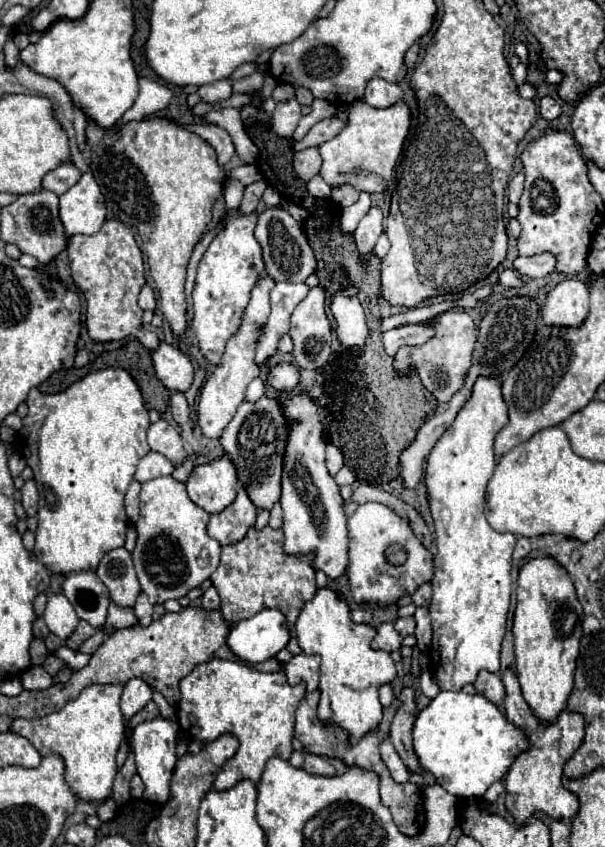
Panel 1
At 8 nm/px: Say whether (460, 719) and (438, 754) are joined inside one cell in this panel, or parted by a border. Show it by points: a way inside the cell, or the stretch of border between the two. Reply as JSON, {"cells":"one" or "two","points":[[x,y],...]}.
{"cells":"one","points":[[449,739]]}

